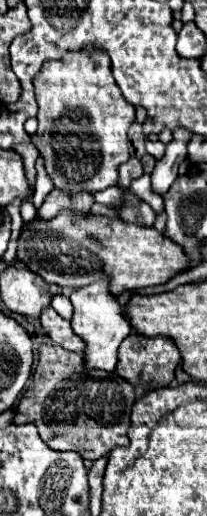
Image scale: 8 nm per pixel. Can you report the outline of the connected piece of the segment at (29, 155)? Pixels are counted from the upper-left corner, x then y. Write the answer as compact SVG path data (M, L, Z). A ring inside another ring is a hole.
M22 143L22 145L16 147L16 153L24 159L24 171L26 171L28 187L34 189L34 185L36 185L36 159L40 157L38 149L30 143Z

